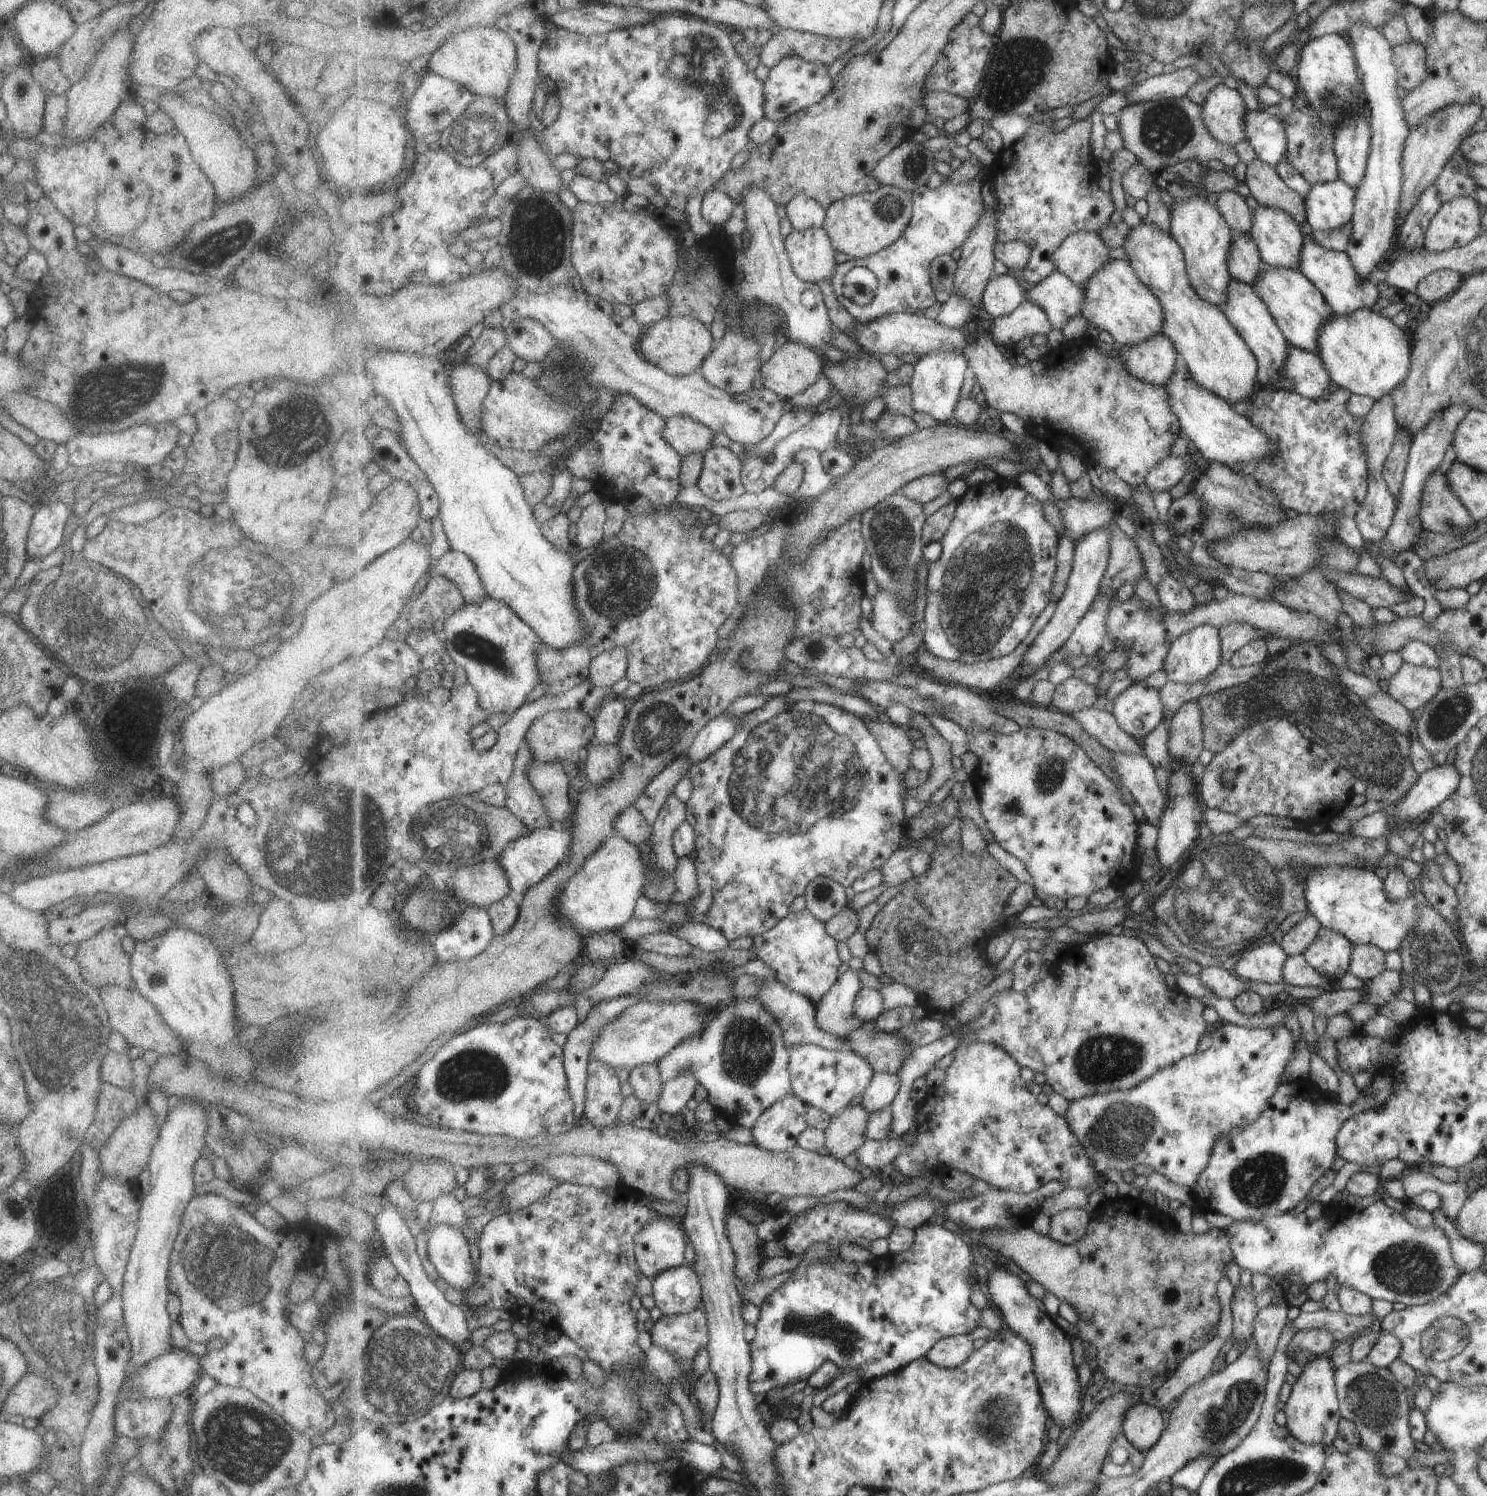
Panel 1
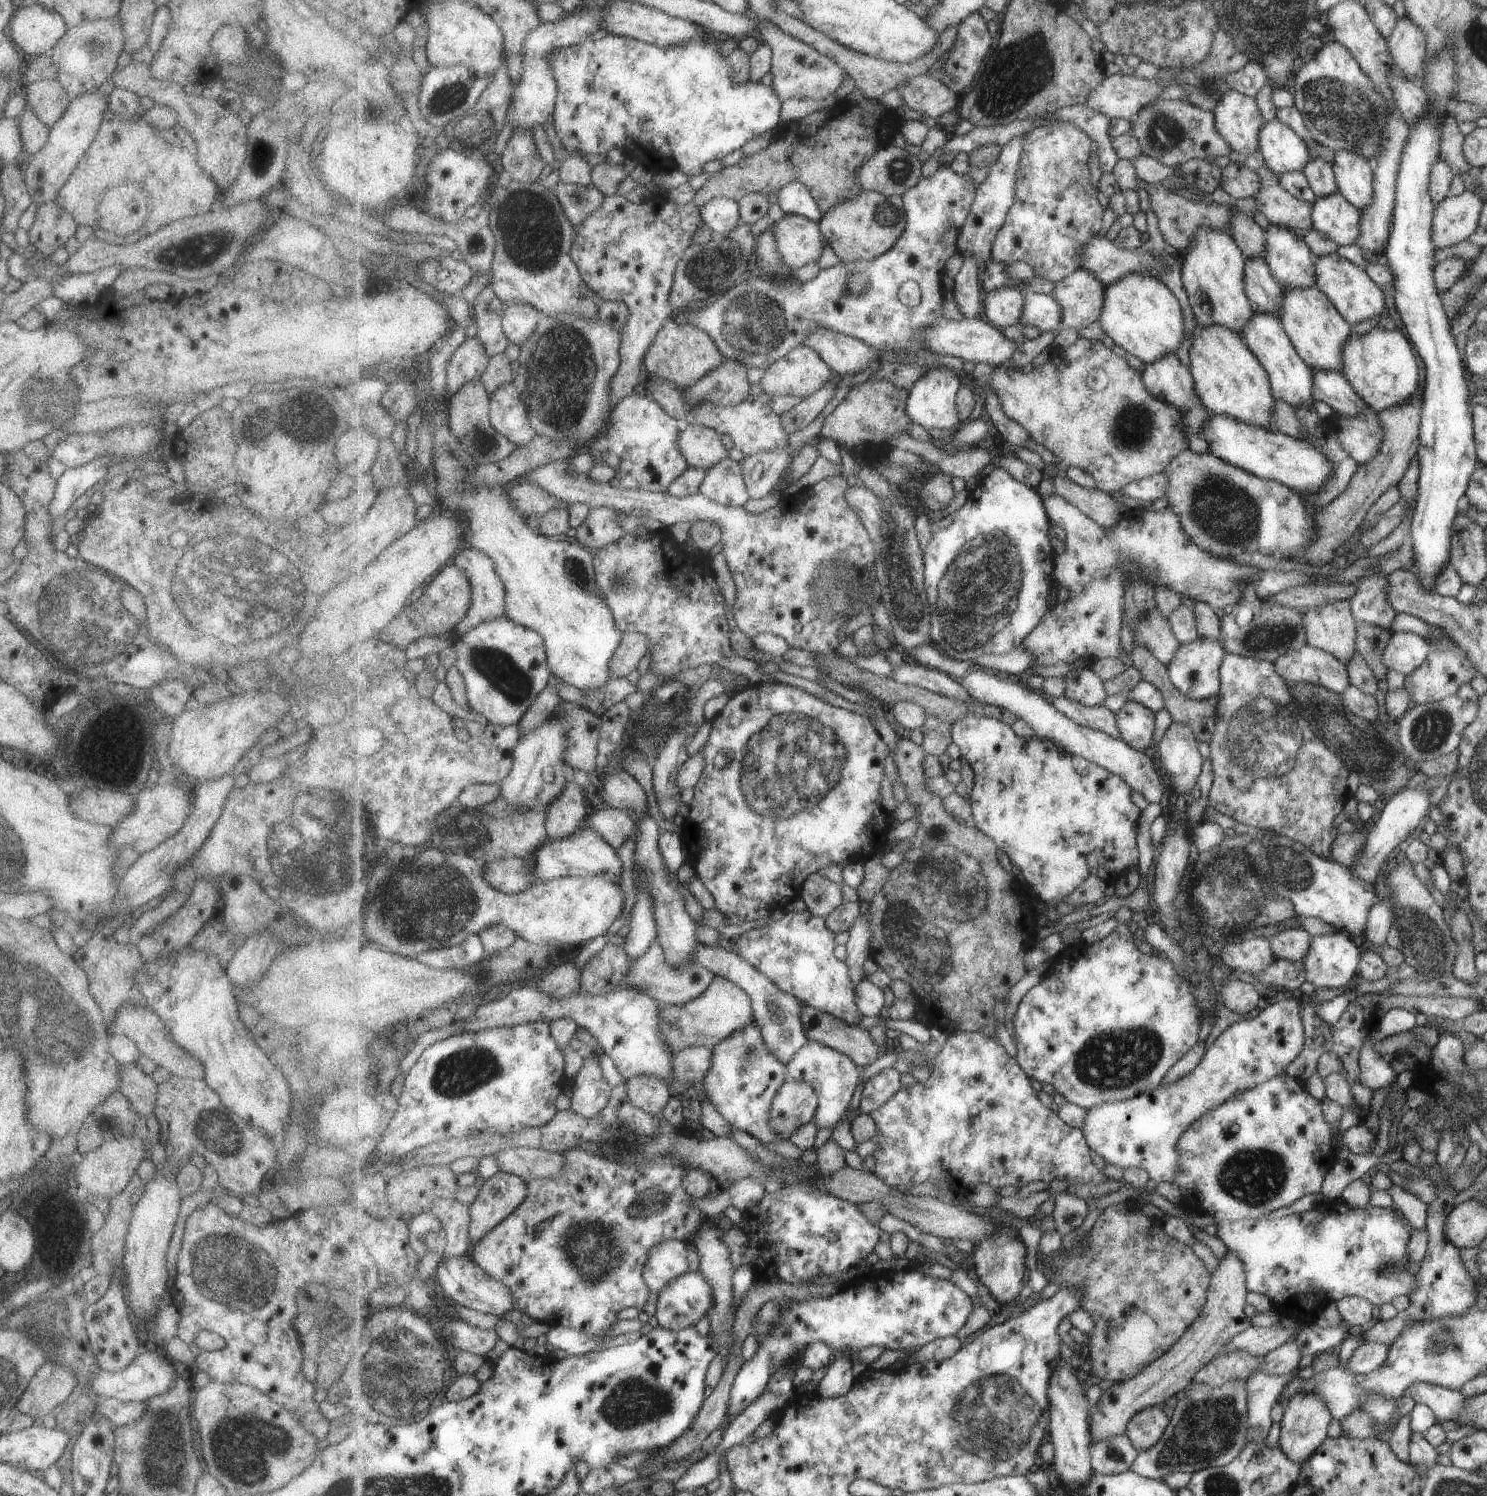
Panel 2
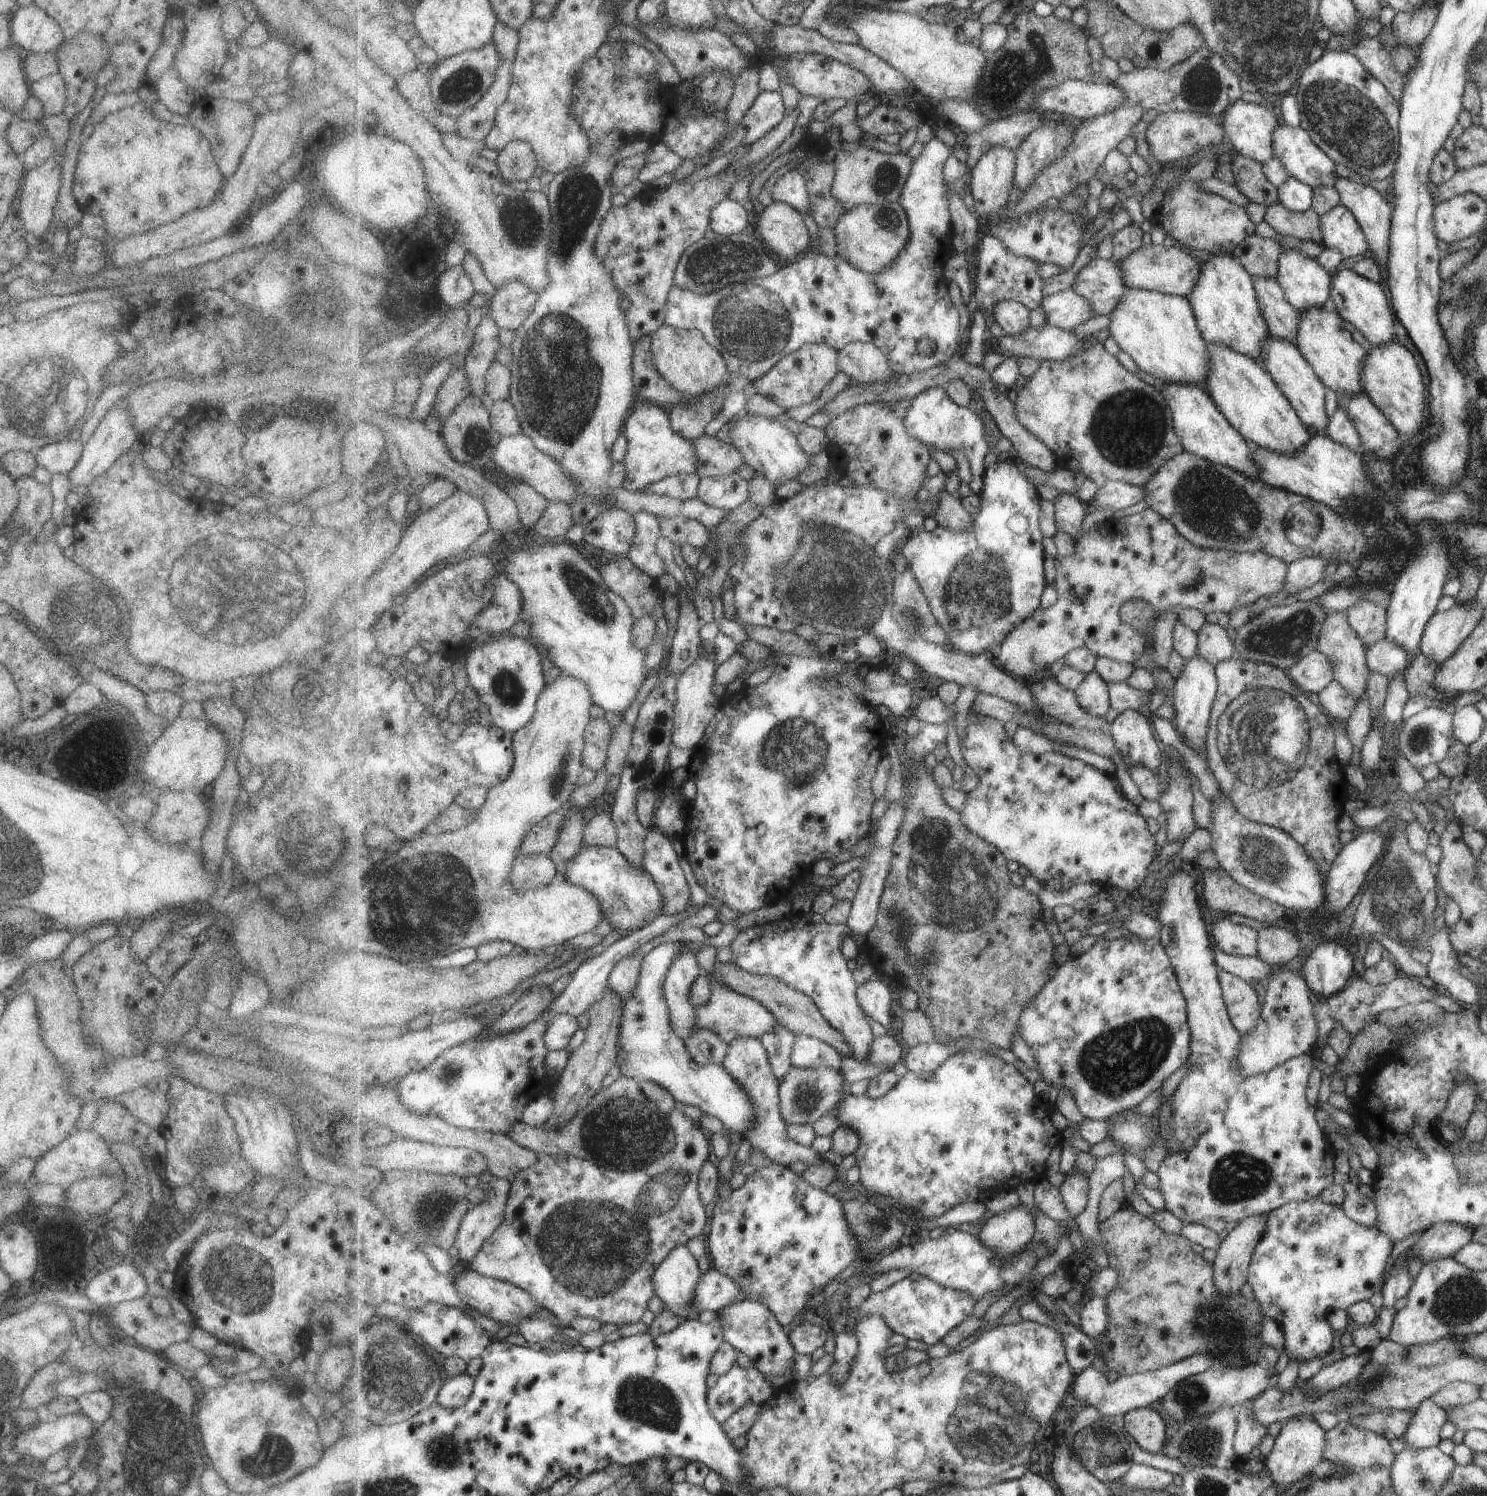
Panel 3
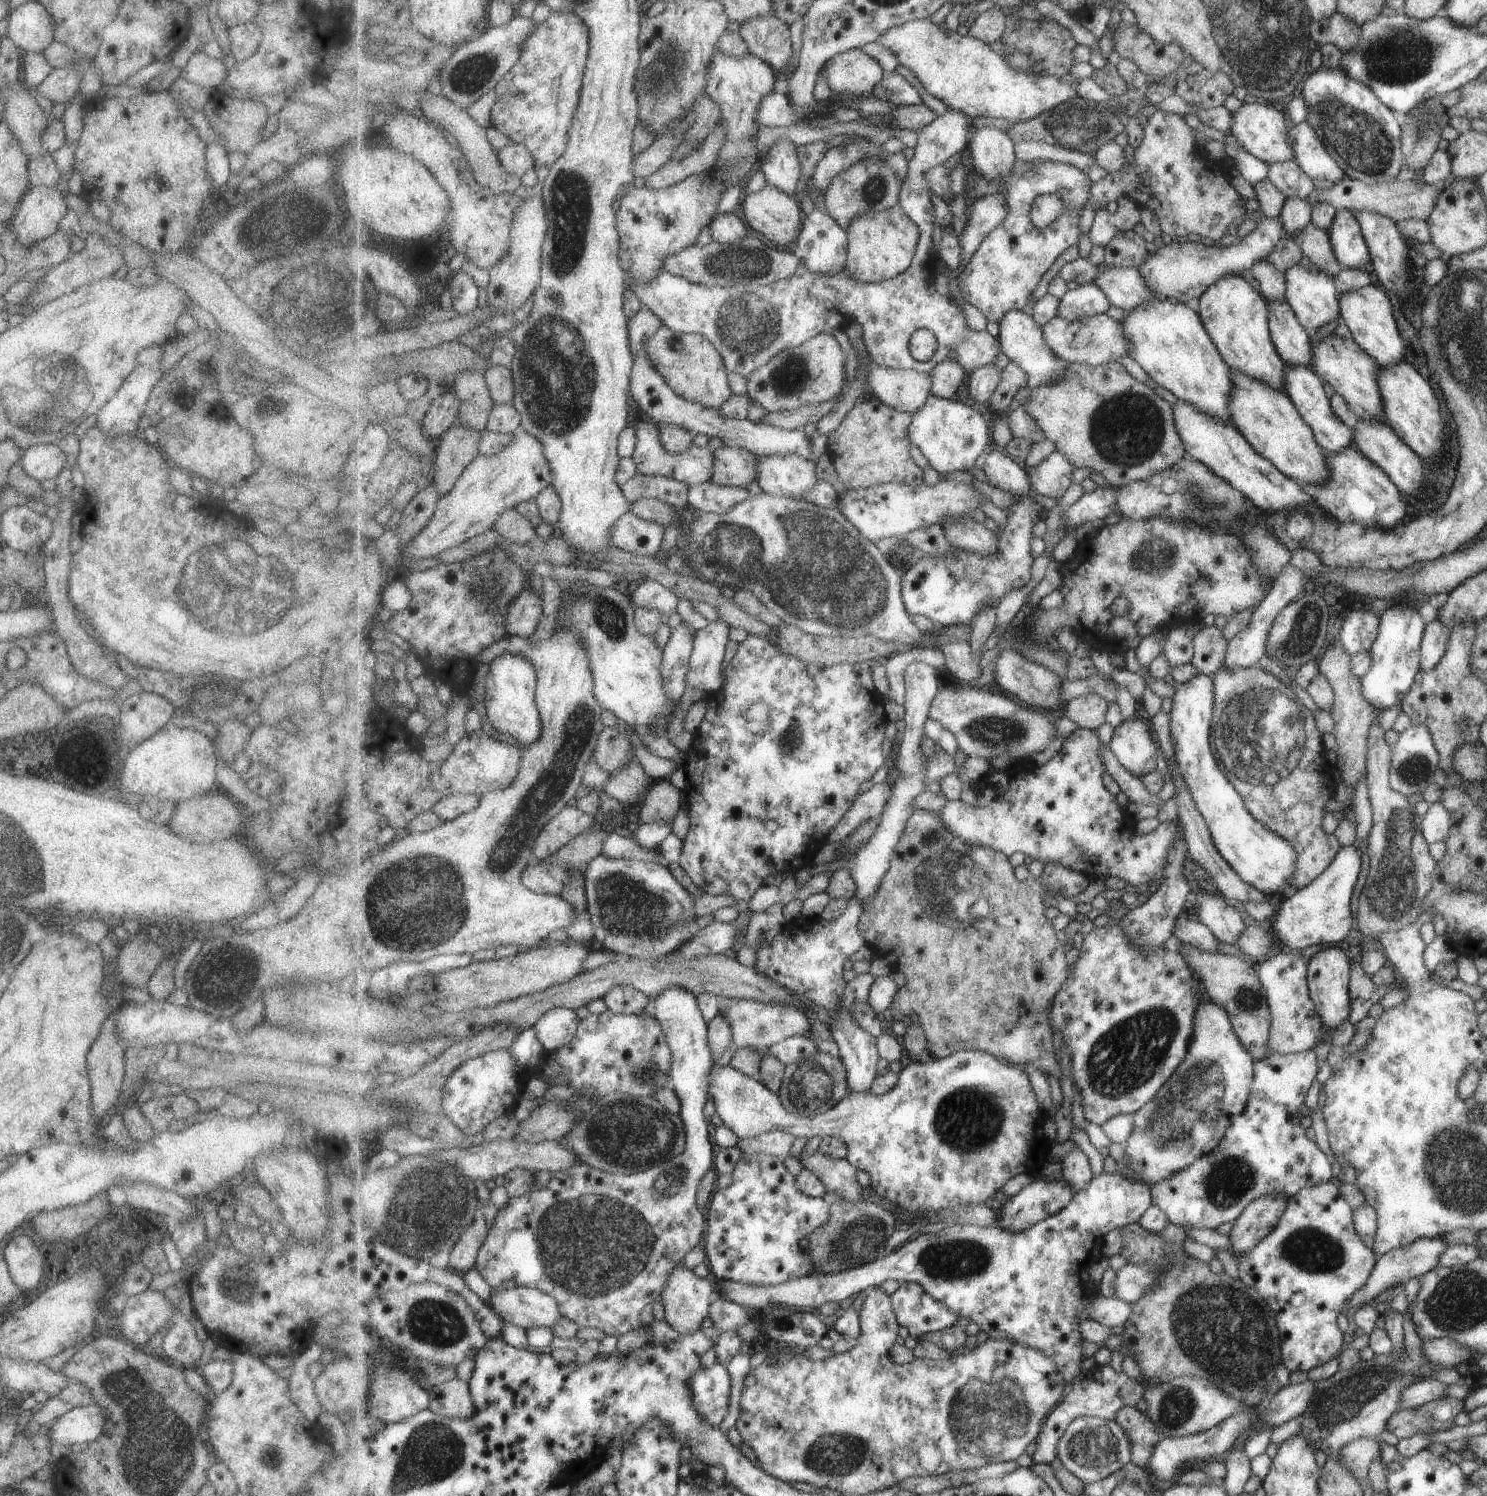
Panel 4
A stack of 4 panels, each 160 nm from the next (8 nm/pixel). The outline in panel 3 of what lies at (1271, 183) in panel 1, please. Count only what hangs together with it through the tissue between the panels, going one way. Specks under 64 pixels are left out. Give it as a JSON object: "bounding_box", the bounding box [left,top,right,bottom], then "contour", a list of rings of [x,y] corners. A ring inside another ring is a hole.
{"bounding_box":[1263,202,1325,247],"contour":[[[1278,202],[1267,207],[1263,220],[1270,224],[1278,237],[1294,237],[1303,241],[1317,242],[1325,247],[1321,231],[1321,217],[1312,208],[1297,213]]]}

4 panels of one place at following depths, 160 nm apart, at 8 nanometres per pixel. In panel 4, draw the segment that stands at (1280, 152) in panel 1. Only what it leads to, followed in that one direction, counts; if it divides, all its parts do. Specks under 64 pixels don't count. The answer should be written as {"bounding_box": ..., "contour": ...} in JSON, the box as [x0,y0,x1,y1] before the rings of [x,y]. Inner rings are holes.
{"bounding_box":[1287,123,1345,189],"contour":[[[1310,123],[1295,124],[1287,137],[1294,151],[1294,162],[1310,177],[1316,189],[1332,188],[1345,177]]]}

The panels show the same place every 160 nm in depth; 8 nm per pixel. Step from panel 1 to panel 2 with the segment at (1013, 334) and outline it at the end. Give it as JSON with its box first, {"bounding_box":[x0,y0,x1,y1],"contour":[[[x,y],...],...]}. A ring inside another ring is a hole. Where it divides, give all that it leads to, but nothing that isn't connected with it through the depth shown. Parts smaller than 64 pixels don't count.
{"bounding_box":[1022,293,1064,332],"contour":[[[1026,293],[1026,308],[1022,324],[1040,328],[1043,332],[1056,332],[1064,324],[1064,306],[1058,296],[1041,293]]]}

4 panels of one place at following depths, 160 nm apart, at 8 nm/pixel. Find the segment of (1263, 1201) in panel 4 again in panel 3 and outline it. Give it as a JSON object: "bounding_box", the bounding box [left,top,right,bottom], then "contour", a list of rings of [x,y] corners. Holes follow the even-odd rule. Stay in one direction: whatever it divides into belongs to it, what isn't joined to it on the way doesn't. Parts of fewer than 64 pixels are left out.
{"bounding_box":[1214,1215,1267,1297],"contour":[[[1252,1215],[1241,1220],[1220,1243],[1214,1260],[1214,1284],[1219,1293],[1233,1297],[1248,1282],[1249,1264],[1265,1231],[1267,1216]]]}

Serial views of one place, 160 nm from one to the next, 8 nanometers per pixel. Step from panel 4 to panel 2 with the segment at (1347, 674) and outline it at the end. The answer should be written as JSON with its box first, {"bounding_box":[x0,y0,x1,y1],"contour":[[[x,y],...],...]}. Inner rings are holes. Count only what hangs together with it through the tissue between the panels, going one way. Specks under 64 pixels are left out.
{"bounding_box":[1300,600,1357,666],"contour":[[[1349,600],[1300,610],[1306,628],[1307,645],[1322,649],[1344,666],[1357,651],[1357,620]]]}

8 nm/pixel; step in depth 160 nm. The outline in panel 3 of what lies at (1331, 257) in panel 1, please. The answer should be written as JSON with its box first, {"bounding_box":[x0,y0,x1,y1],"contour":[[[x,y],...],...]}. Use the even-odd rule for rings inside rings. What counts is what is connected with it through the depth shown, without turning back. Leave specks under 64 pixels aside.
{"bounding_box":[1329,265,1395,346],"contour":[[[1341,265],[1332,275],[1332,290],[1329,292],[1331,307],[1336,309],[1343,320],[1350,321],[1364,334],[1372,346],[1380,343],[1387,343],[1395,338],[1394,316],[1390,302],[1384,294],[1384,290],[1378,283],[1368,280],[1366,277]]]}

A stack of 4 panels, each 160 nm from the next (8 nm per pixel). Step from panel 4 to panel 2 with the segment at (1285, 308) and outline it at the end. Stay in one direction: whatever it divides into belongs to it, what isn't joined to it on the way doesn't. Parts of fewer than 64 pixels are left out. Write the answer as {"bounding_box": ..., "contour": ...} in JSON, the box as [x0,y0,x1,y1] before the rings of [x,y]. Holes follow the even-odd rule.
{"bounding_box":[1245,258,1284,318],"contour":[[[1252,258],[1245,266],[1246,293],[1258,312],[1280,318],[1284,290],[1270,273],[1263,258]]]}

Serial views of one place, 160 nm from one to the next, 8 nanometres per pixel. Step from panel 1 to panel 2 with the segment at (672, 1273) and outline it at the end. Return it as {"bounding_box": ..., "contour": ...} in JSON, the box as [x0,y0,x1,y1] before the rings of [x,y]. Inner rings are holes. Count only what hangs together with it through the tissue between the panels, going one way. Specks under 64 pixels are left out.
{"bounding_box":[656,1271,716,1331],"contour":[[[690,1271],[686,1272],[686,1276],[680,1276],[680,1280],[674,1280],[668,1290],[660,1292],[656,1316],[661,1327],[682,1331],[698,1324],[714,1306],[716,1306],[716,1294],[710,1280],[707,1280],[702,1272]]]}

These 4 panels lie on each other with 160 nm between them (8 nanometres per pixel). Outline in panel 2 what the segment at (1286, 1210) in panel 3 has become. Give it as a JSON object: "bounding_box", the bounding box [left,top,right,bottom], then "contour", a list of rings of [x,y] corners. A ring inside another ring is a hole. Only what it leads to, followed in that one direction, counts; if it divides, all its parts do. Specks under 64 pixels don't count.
{"bounding_box":[1216,1200,1421,1322],"contour":[[[1325,1200],[1308,1211],[1276,1220],[1241,1219],[1218,1221],[1216,1225],[1216,1235],[1245,1265],[1249,1292],[1265,1295],[1276,1313],[1281,1317],[1290,1316],[1296,1322],[1302,1322],[1307,1312],[1316,1314],[1317,1310],[1322,1310],[1325,1302],[1335,1303],[1354,1296],[1380,1306],[1398,1296],[1408,1297],[1416,1290],[1416,1274],[1421,1264],[1412,1264],[1406,1256],[1412,1231],[1400,1214],[1390,1207],[1368,1205],[1363,1209],[1352,1209],[1343,1200]]]}

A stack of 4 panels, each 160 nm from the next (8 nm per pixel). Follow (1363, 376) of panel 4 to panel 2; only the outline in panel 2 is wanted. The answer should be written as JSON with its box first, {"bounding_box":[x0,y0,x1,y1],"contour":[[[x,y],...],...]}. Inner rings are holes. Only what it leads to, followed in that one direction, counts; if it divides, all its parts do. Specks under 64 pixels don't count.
{"bounding_box":[1280,287,1354,373],"contour":[[[1317,287],[1285,290],[1280,320],[1294,349],[1313,371],[1334,370],[1342,373],[1342,352],[1345,351],[1350,336],[1354,334],[1353,326],[1341,316],[1337,306],[1324,292]]]}

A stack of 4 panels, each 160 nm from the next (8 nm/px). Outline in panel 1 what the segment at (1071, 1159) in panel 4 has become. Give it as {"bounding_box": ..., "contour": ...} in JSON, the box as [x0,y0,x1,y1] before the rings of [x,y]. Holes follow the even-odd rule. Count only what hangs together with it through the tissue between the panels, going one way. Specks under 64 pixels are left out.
{"bounding_box":[1048,1210,1092,1245],"contour":[[[1065,1210],[1052,1217],[1048,1235],[1065,1245],[1079,1243],[1088,1234],[1091,1222],[1092,1216],[1088,1210]]]}

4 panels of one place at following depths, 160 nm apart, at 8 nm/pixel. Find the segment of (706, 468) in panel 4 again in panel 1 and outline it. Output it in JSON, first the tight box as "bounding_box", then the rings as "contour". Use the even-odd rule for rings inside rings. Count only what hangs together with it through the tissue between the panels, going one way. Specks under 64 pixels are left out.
{"bounding_box":[562,394,684,507],"contour":[[[621,394],[616,400],[614,408],[601,422],[589,441],[571,452],[562,465],[570,468],[570,472],[578,479],[589,479],[597,484],[597,491],[606,498],[621,503],[634,501],[640,496],[649,499],[656,507],[670,506],[679,500],[680,492],[683,490],[681,475],[684,466],[684,457],[666,438],[664,432],[668,428],[668,418],[654,412],[650,406],[642,404],[640,398],[632,394]]]}

